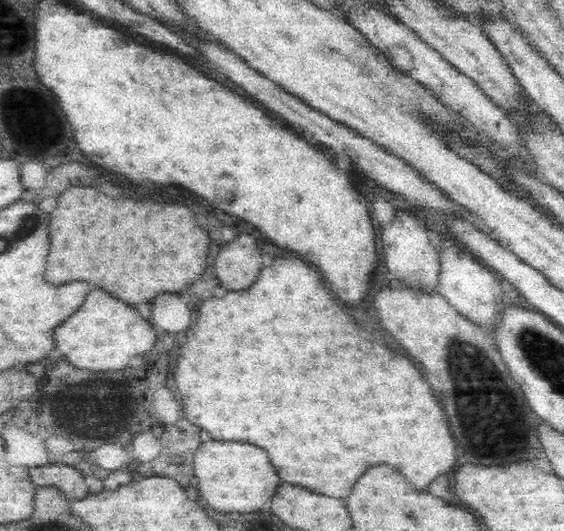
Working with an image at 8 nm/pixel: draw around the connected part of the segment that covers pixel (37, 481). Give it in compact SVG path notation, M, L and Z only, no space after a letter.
M46 463L29 468L29 481L35 486L55 486L69 501L80 500L88 494L84 475L74 466Z

